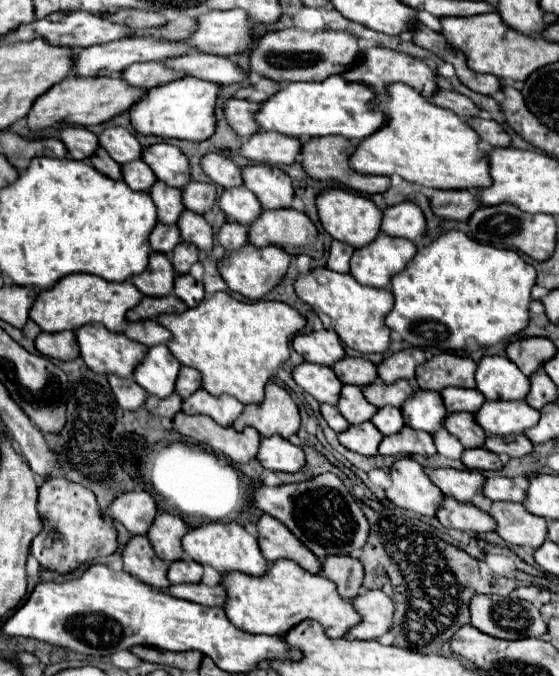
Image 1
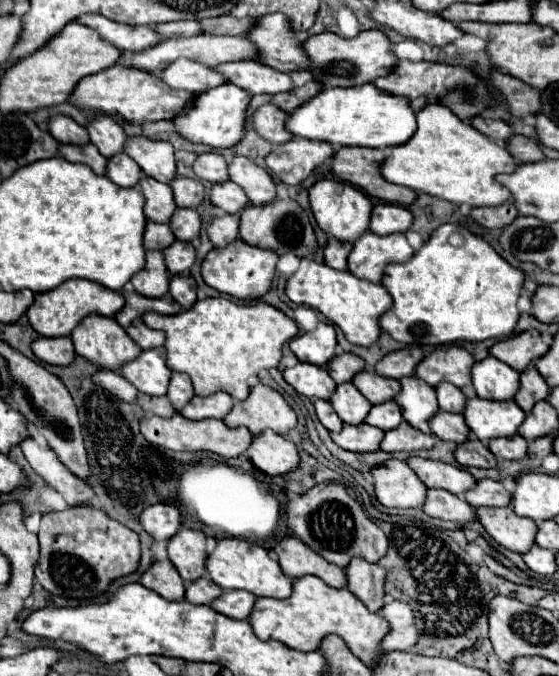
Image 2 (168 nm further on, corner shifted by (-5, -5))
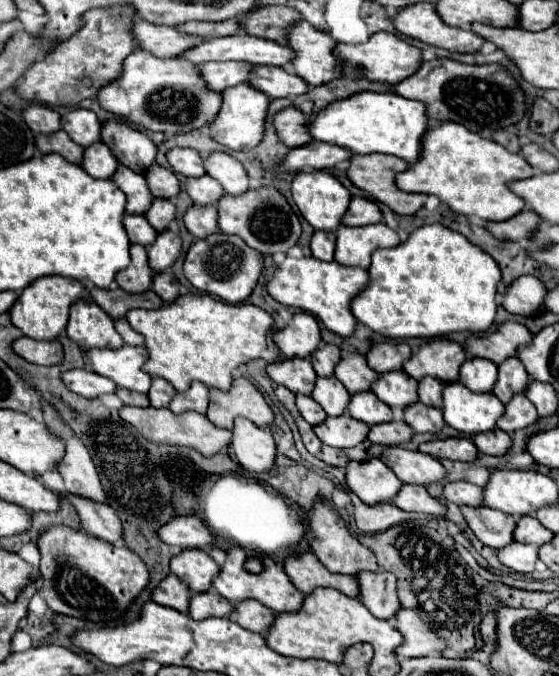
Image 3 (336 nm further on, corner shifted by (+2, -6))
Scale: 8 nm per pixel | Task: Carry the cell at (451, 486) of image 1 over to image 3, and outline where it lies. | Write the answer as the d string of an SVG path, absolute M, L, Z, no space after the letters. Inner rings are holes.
M400 446L386 448L382 460L394 470L394 474L406 484L438 484L446 478L446 468L428 454L412 452Z

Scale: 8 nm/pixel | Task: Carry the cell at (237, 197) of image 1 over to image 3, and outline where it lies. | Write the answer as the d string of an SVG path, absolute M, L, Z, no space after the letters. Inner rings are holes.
M210 176L188 178L186 192L194 200L194 204L198 204L198 206L218 204L218 200L224 196L220 182L214 182L214 178L210 178Z

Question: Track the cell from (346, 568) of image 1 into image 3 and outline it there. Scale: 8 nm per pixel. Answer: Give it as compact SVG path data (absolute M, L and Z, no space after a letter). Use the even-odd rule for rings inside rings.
M362 570L356 574L356 580L360 586L358 600L370 610L370 614L382 620L394 618L394 614L400 610L394 574L384 570L378 572Z

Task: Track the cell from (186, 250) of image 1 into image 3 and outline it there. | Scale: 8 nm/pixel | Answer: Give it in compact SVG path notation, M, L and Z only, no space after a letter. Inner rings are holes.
M166 230L158 234L158 240L152 246L148 246L148 262L154 272L164 272L178 260L180 252L182 252L180 236L172 230Z

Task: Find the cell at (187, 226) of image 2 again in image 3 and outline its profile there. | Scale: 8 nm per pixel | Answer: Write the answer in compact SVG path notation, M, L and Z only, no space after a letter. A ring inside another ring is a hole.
M156 198L150 206L150 210L146 212L146 220L158 230L158 232L164 232L168 230L168 224L176 218L176 206L170 202L170 200L162 200L162 198Z

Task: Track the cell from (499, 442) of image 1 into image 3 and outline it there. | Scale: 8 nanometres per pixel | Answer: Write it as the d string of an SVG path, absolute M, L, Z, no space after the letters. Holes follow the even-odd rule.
M490 430L486 434L476 434L474 436L474 444L482 454L490 454L490 456L504 456L510 452L512 448L512 438L504 432L504 430Z

